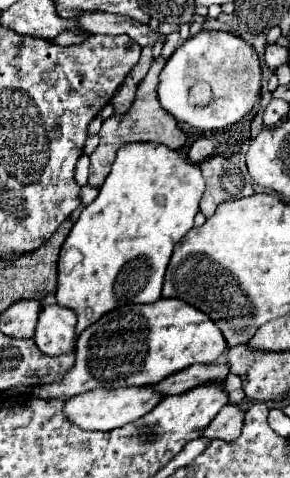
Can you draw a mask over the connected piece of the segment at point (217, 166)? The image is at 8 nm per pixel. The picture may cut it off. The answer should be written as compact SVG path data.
M212 156L206 162L200 162L200 170L206 180L200 210L206 218L210 218L216 212L216 206L220 202L254 194L254 184L250 176L244 174L240 166L232 164L222 156Z

